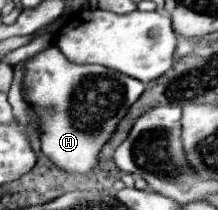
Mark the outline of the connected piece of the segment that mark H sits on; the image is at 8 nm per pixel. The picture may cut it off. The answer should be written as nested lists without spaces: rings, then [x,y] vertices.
[[[50,45],[48,49],[40,51],[38,55],[26,59],[22,71],[24,71],[24,77],[20,81],[20,89],[24,93],[24,101],[50,111],[40,117],[40,121],[42,121],[42,133],[40,133],[42,153],[46,157],[50,157],[50,161],[54,161],[54,165],[58,165],[62,171],[78,173],[78,175],[84,175],[84,173],[90,173],[96,169],[98,155],[100,155],[102,147],[112,137],[118,123],[128,113],[130,105],[144,91],[142,81],[128,77],[124,73],[118,73],[118,71],[106,69],[104,65],[78,65],[74,61],[68,61],[56,45]]]

